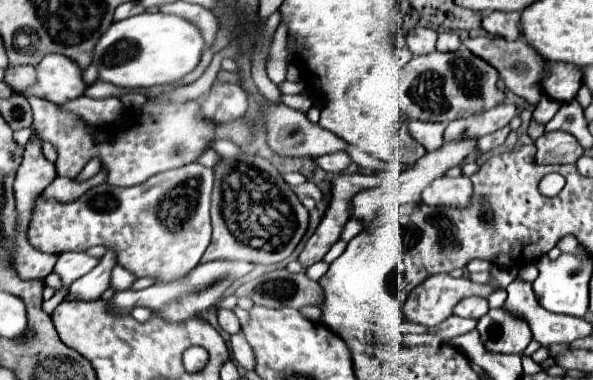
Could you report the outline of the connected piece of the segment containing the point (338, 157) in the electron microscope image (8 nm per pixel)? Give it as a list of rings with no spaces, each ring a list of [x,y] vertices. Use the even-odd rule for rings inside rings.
[[[338,151],[338,153],[330,153],[330,155],[318,157],[316,163],[318,163],[320,167],[324,167],[324,171],[328,171],[328,173],[342,173],[342,171],[348,169],[350,157],[348,157],[348,153]]]

